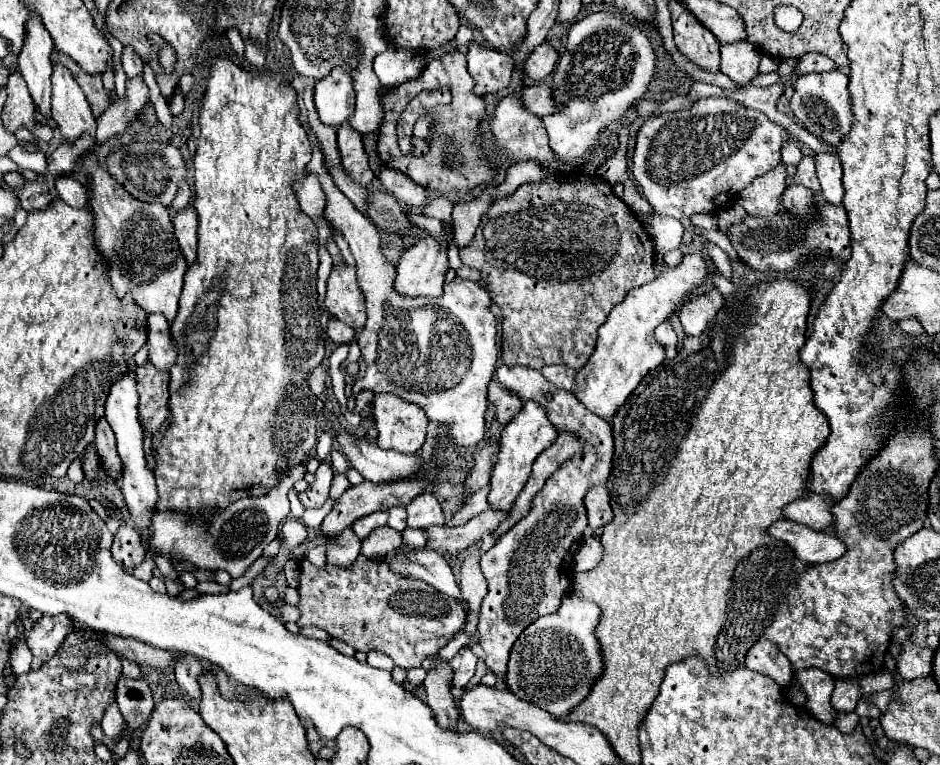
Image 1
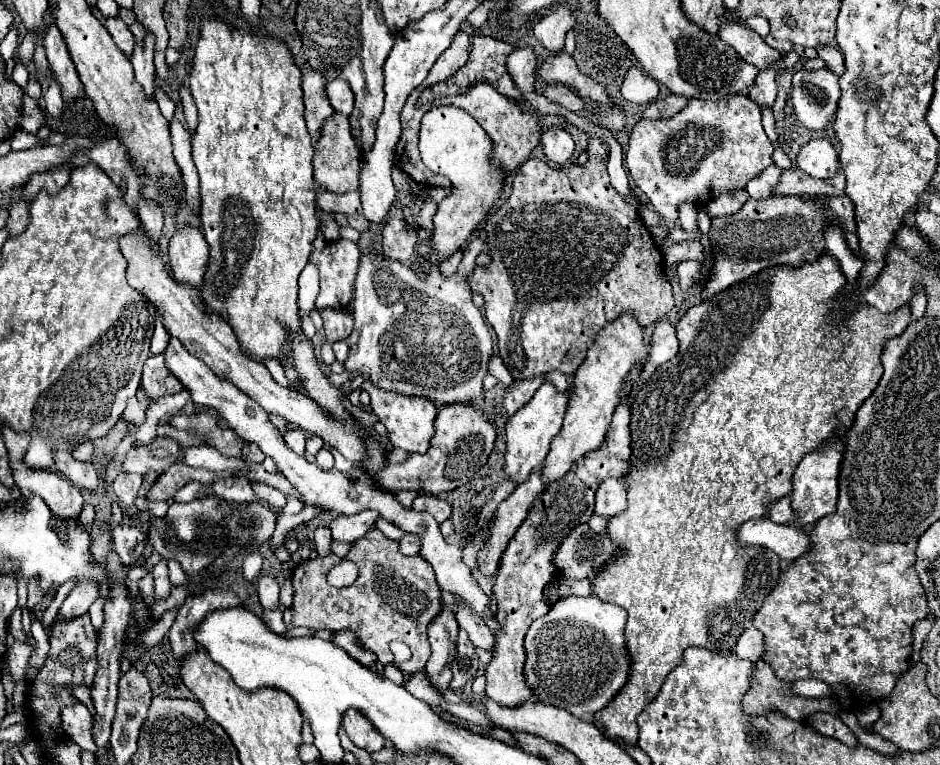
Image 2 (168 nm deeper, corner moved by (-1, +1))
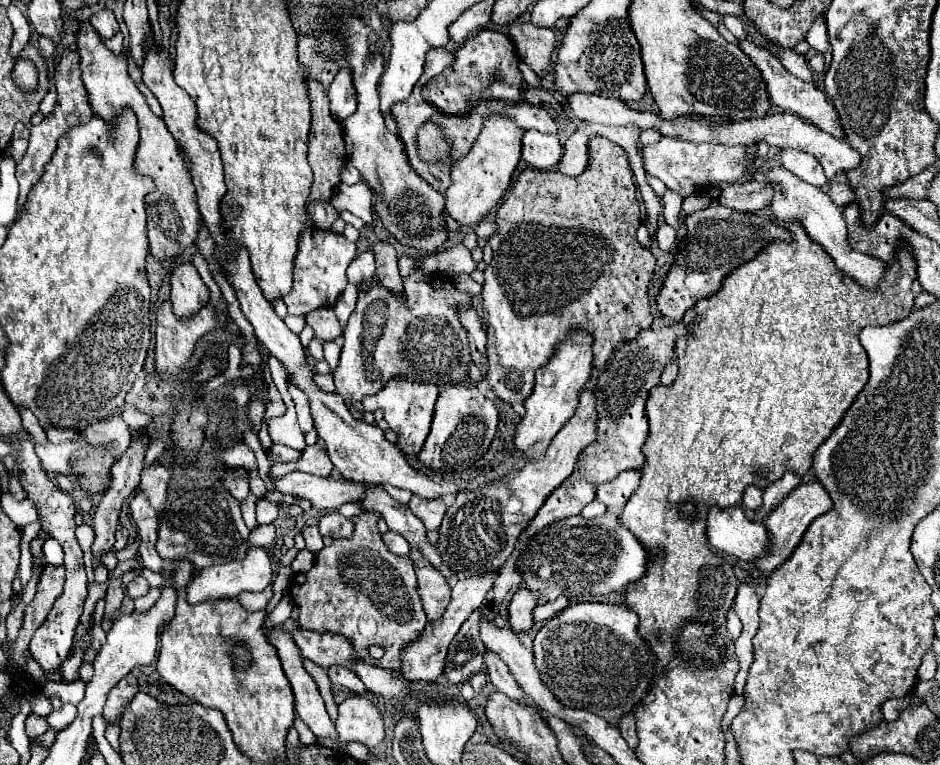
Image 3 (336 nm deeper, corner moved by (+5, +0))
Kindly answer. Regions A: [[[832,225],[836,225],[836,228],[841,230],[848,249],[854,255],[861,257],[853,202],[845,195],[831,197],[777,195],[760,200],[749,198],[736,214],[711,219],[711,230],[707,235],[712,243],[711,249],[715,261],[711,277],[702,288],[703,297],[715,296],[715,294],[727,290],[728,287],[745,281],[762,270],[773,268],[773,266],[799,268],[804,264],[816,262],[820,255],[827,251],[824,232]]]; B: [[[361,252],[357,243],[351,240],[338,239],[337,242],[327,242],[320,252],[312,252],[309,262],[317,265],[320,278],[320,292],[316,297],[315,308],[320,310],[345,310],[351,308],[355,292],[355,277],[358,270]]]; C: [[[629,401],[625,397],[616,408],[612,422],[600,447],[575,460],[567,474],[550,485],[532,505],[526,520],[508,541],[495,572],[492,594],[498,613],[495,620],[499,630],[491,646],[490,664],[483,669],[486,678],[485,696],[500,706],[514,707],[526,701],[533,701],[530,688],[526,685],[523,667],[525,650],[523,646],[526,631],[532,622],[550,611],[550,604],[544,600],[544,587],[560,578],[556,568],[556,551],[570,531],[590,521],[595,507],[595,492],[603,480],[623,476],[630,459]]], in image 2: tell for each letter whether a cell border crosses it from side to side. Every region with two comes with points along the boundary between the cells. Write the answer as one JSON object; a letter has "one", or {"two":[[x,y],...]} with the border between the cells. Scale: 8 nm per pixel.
{"A":"one","B":"one","C":"one"}

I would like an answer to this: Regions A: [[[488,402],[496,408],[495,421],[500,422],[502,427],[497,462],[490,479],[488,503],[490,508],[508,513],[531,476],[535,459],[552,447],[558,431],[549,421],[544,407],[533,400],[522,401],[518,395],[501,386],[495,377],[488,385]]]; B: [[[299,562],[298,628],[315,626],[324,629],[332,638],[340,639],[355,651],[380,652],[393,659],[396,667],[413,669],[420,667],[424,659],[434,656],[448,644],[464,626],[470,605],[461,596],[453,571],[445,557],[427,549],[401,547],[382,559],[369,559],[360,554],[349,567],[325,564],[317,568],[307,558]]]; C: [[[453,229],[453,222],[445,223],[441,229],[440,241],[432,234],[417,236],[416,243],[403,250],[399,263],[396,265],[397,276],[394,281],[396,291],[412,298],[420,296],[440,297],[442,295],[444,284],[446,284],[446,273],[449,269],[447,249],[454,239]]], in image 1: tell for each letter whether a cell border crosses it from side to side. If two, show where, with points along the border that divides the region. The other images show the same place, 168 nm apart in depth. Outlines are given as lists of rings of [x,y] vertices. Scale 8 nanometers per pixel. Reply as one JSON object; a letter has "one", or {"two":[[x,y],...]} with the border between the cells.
{"A":{"two":[[523,401],[518,412],[502,428]]},"B":{"two":[[407,549],[395,555],[389,566],[401,574],[431,584],[455,599],[467,614]]},"C":"one"}

